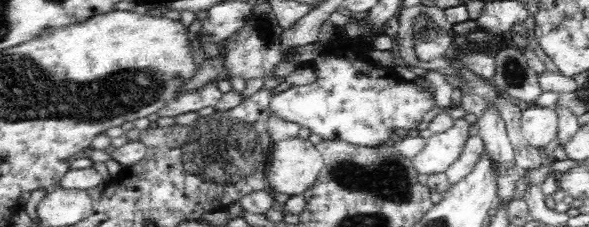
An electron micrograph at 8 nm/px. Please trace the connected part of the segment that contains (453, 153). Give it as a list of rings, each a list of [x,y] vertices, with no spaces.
[[[458,118],[444,132],[432,134],[424,149],[412,158],[417,173],[428,176],[446,173],[448,167],[460,157],[469,138],[470,127],[471,124],[464,118]]]

